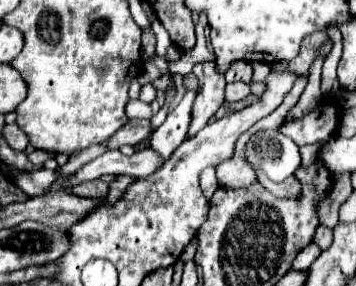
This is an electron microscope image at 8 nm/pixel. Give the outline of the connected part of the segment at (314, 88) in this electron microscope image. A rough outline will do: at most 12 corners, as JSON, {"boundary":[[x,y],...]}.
{"boundary":[[326,39],[308,73],[308,85],[286,119],[300,119],[322,103],[320,71],[332,49]]}

